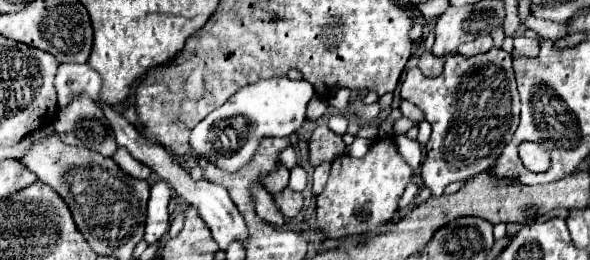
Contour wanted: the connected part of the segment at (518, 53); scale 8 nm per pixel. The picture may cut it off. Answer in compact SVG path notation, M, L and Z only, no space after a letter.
M514 37L514 57L536 57L540 53L538 49L538 41L536 39L528 39L528 37Z

